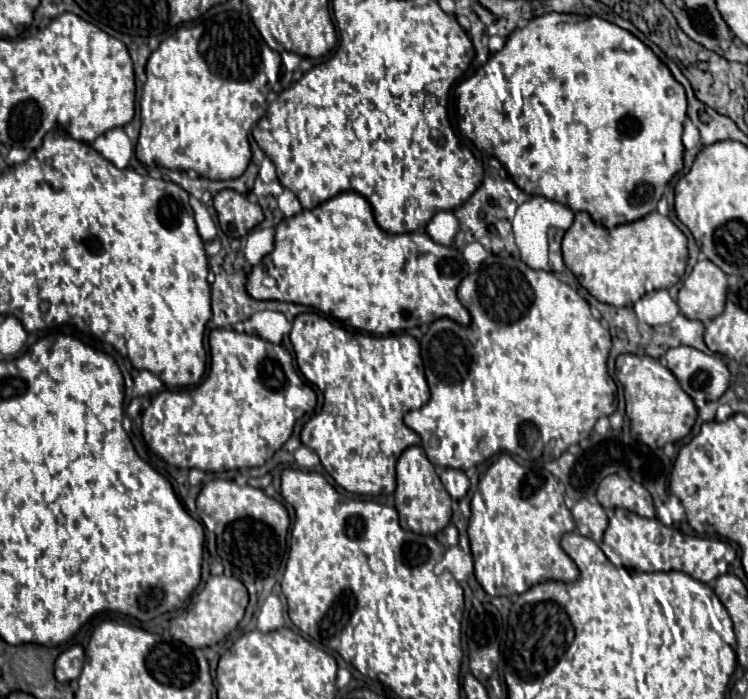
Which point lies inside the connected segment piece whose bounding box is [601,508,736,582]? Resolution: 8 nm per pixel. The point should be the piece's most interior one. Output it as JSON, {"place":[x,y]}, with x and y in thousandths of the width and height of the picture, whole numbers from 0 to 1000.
{"place":[842,774]}

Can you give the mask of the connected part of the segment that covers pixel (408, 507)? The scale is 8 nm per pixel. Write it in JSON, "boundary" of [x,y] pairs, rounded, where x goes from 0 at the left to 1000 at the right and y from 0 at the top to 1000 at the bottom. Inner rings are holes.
{"boundary":[[[548,638],[543,647],[537,647],[532,664],[529,664],[529,730],[535,735],[535,753],[540,758],[551,758],[556,764],[586,764],[604,738],[604,712],[591,695],[580,664],[572,658],[564,638]],[[586,701],[586,710],[583,710]]]}

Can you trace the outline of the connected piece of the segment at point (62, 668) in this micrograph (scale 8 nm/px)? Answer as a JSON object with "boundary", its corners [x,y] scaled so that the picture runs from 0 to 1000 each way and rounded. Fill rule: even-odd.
{"boundary":[[[94,924],[75,944],[75,973],[78,976],[102,973],[107,967],[107,961],[110,961],[110,950],[112,950],[110,924]]]}

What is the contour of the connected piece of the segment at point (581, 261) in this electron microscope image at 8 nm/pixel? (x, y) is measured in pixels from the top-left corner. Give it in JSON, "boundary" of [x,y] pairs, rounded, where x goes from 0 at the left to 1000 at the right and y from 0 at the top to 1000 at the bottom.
{"boundary":[[[773,303],[754,335],[751,363],[754,378],[797,429],[818,438],[845,438],[864,418],[896,412],[914,395],[920,355],[914,332],[880,303],[818,329],[794,320],[783,303]]]}

